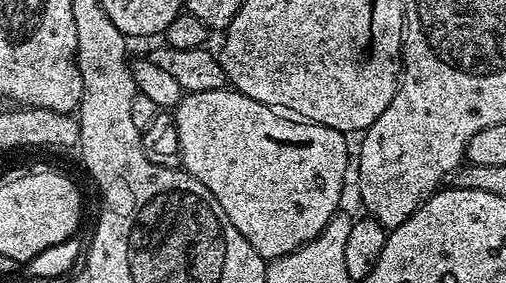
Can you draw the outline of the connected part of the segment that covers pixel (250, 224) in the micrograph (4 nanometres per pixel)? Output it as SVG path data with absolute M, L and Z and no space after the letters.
M224 87L210 89L202 93L187 92L181 98L179 105L175 107L174 118L178 129L180 167L194 176L202 185L206 185L206 189L210 189L212 196L222 205L226 217L230 217L234 229L238 229L238 233L242 233L242 237L246 237L246 241L250 241L250 245L254 245L254 249L264 260L271 261L291 251L297 251L302 245L318 238L322 233L322 229L326 229L328 222L341 210L340 198L344 195L344 178L348 175L349 136L345 132L335 131L317 123L301 121L296 117L289 117L277 108L267 107L250 97L246 97L238 90L225 89Z

